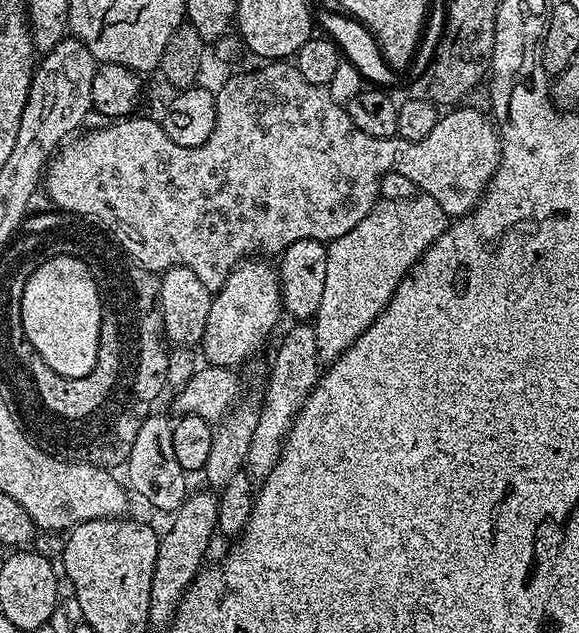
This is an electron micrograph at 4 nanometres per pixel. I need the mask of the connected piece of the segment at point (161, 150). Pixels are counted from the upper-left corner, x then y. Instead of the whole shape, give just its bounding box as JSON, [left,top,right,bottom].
[45,62,501,294]

